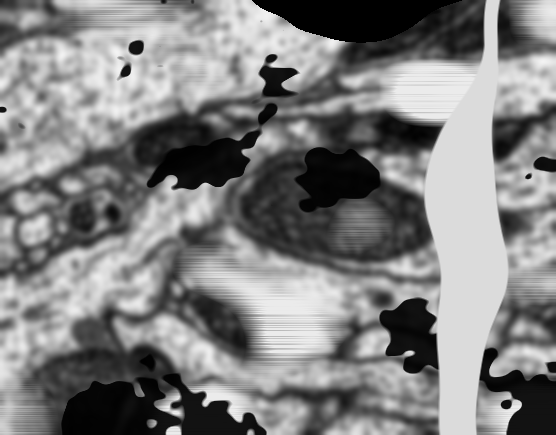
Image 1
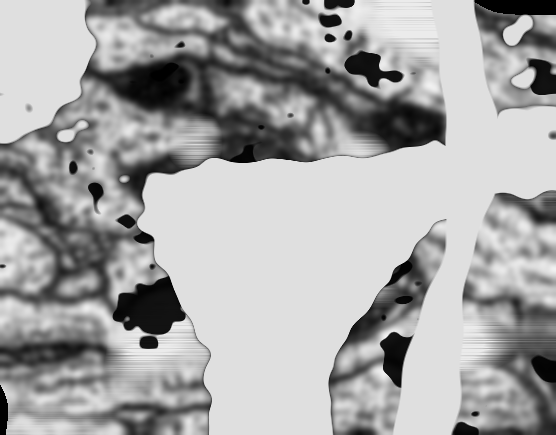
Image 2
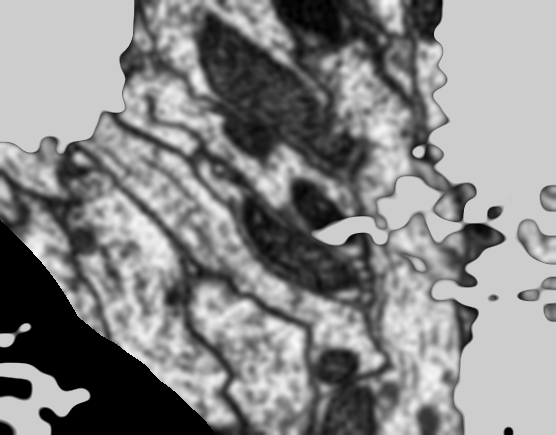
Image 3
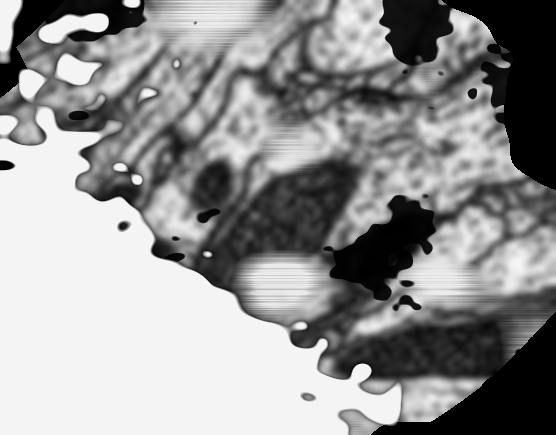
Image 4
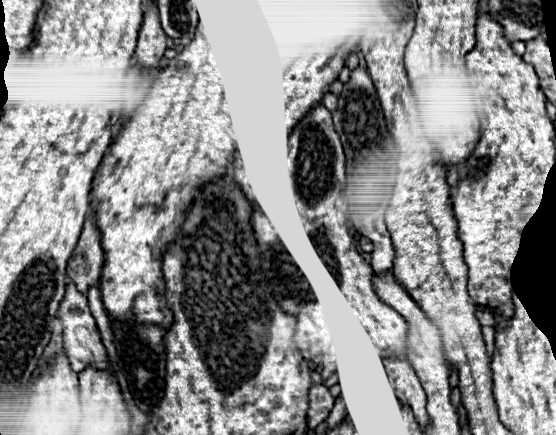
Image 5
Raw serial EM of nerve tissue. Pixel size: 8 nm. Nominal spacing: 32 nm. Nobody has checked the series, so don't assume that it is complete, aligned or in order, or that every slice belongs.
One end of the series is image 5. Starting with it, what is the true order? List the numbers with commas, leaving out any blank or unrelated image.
5, 3, 4, 2, 1

